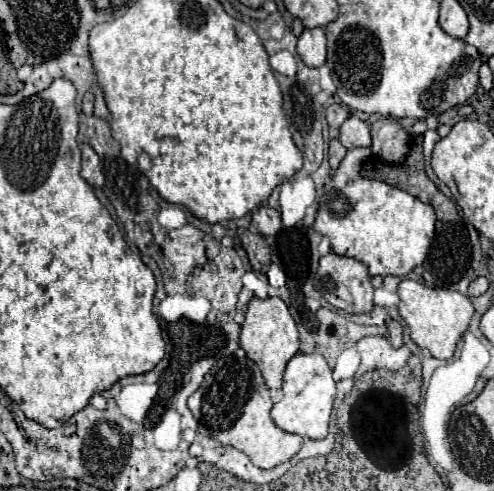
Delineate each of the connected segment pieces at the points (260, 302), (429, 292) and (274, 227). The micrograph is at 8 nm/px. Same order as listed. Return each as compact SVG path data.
M254 297L248 303L246 319L240 329L240 347L246 351L248 359L252 359L258 365L266 385L270 389L280 389L282 373L284 373L288 361L298 353L298 347L300 347L298 327L294 323L286 303L280 297L268 297L268 299Z
M410 279L400 283L398 295L400 295L398 311L410 329L412 341L420 349L430 351L432 357L436 357L436 359L452 359L458 341L468 331L468 325L476 313L472 301L460 293L432 289L432 287L426 287L426 285L410 281Z
M260 207L252 215L252 227L262 235L276 235L282 229L280 213L270 207Z

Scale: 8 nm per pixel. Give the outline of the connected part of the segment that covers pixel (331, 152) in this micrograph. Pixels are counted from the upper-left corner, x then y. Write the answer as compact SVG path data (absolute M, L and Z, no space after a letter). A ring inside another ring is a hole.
M332 139L330 141L330 149L328 149L328 161L330 161L330 167L336 169L338 163L344 159L346 155L346 149L342 147L342 143L338 139Z

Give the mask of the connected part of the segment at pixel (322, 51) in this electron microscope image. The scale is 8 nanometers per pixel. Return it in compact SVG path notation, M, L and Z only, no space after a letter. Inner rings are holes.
M304 29L298 39L298 55L308 67L326 63L326 35L322 29Z

